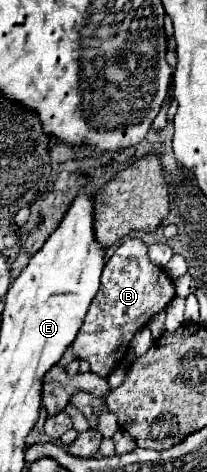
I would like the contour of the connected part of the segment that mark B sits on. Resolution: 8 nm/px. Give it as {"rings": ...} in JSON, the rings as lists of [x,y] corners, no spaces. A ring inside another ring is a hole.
{"rings":[[[138,237],[126,239],[104,265],[100,291],[92,299],[86,319],[74,343],[70,345],[74,357],[88,361],[90,371],[102,377],[110,375],[110,371],[124,361],[130,339],[142,327],[146,327],[148,321],[174,299],[174,295],[174,281],[166,275],[162,267],[150,263],[148,245]]]}

